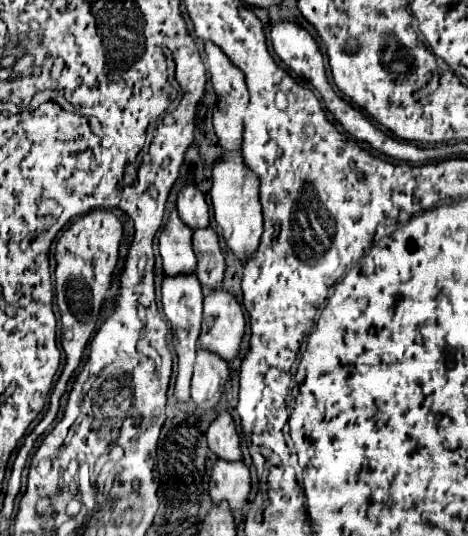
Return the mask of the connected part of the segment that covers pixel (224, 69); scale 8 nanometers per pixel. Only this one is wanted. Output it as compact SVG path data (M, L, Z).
M206 43L206 65L210 65L210 81L214 85L214 91L218 95L218 103L214 109L214 131L220 139L220 145L224 151L238 151L242 147L244 139L244 113L248 107L248 89L244 83L244 75L238 67L230 63L230 59L222 53L220 47L214 43Z

